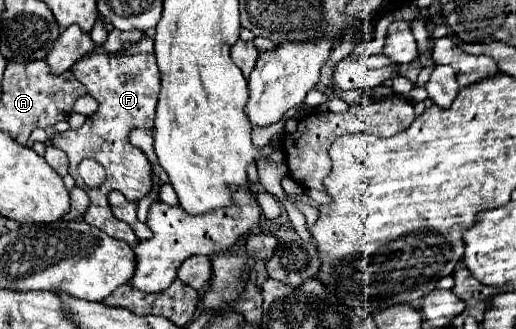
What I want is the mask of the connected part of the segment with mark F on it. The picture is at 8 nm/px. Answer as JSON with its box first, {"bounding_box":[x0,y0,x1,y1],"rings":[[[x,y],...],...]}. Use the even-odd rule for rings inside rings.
{"bounding_box":[47,55,161,247],"rings":[[[87,55],[79,59],[71,67],[73,75],[87,87],[87,93],[94,97],[99,105],[97,113],[87,117],[87,121],[79,129],[69,129],[65,133],[59,133],[53,127],[47,127],[47,135],[53,141],[55,147],[67,153],[69,157],[69,175],[75,179],[77,187],[87,191],[91,205],[87,213],[83,215],[83,221],[105,231],[109,237],[123,239],[129,243],[129,247],[137,247],[139,239],[131,231],[127,223],[117,219],[111,211],[111,205],[107,201],[107,193],[117,189],[121,191],[127,199],[143,199],[153,183],[151,183],[151,165],[145,157],[145,153],[129,143],[129,131],[131,129],[153,129],[153,119],[155,119],[155,107],[159,101],[159,91],[161,91],[161,75],[155,63],[155,55],[121,55],[121,57],[109,57],[109,55]],[[91,157],[97,159],[105,171],[107,171],[107,181],[99,189],[87,189],[85,183],[81,181],[77,173],[77,165],[81,159]]]}

